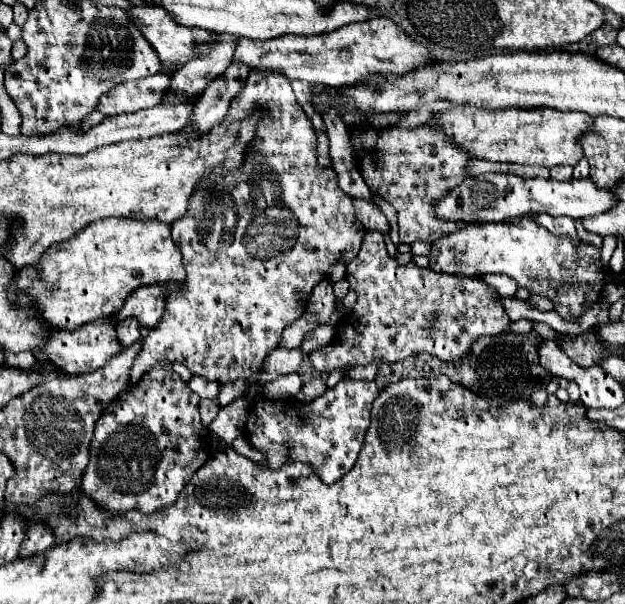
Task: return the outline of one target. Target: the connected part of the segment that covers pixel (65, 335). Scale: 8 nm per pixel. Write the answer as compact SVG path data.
M107 318L107 320L95 320L95 324L87 324L77 330L55 330L51 344L35 356L39 360L53 362L55 366L59 366L67 374L69 372L95 372L97 368L103 368L103 364L109 358L113 358L125 350L125 346L117 338L115 328L117 328L115 322L111 322Z

